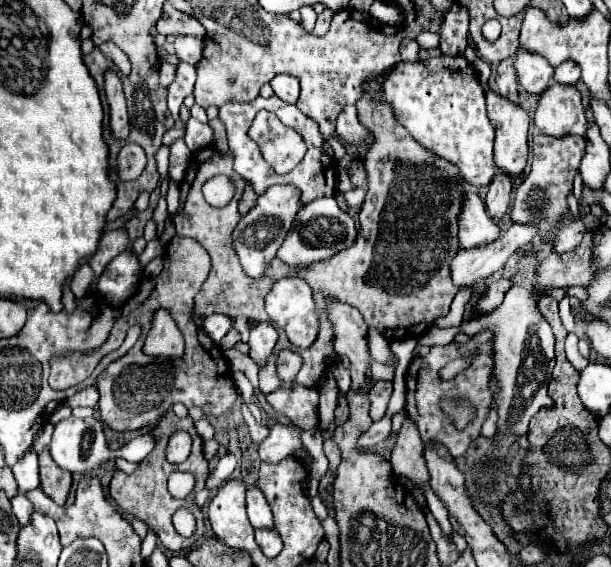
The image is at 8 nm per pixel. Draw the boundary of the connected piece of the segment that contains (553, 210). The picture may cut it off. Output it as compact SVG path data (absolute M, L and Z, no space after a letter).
M536 134L534 136L534 148L532 148L532 166L528 176L520 182L514 198L514 206L510 212L510 218L514 222L534 222L538 226L538 234L544 240L552 240L562 218L568 216L568 204L566 196L572 190L574 170L580 166L580 160L584 156L586 140L582 136L546 136Z

